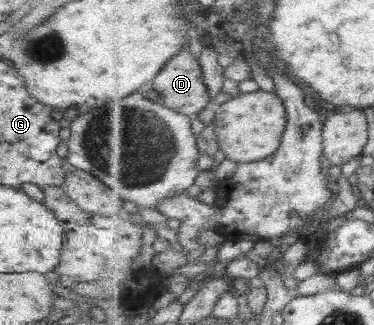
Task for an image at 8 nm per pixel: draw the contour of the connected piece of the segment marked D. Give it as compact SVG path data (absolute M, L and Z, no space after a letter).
M188 45L168 65L164 66L164 70L154 78L151 86L159 93L165 106L172 108L173 111L193 117L202 109L209 108L212 101L209 88L204 82L204 71L200 61L187 51L187 47Z

